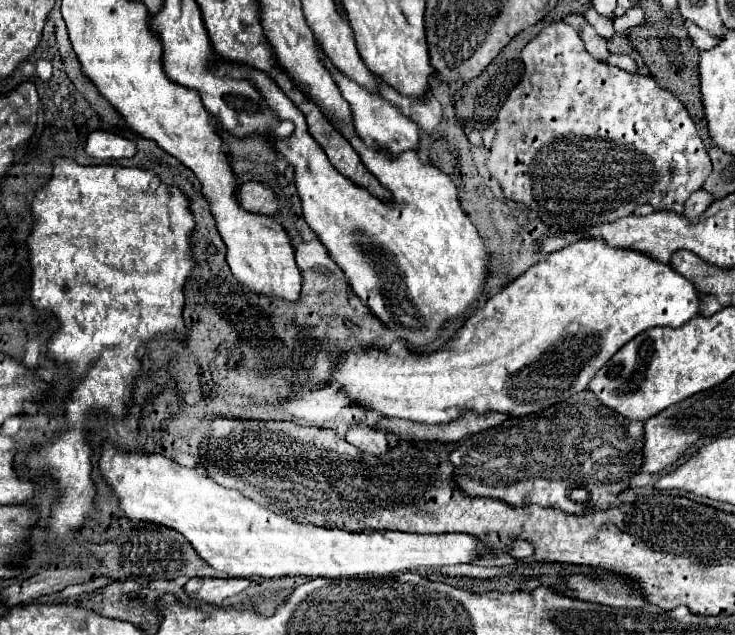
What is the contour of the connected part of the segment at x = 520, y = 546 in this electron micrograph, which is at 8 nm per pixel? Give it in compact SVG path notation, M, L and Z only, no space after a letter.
M517 540L517 542L513 542L513 550L511 550L511 556L513 558L517 558L517 560L521 560L521 558L527 558L527 556L531 556L533 554L533 546L529 544L529 542L521 542L521 540Z

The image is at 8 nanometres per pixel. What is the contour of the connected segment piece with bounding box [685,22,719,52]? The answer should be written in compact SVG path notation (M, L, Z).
M685 22L685 28L687 28L687 36L691 38L693 46L695 46L699 52L709 50L709 48L713 48L713 46L719 42L719 40L713 40L713 36L709 36L709 32L697 28L693 22Z

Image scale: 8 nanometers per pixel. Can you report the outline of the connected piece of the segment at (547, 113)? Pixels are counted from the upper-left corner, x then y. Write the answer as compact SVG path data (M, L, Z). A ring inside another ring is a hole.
M553 22L545 26L523 50L521 50L521 60L525 64L525 74L523 80L519 82L517 88L509 94L509 100L503 104L499 112L499 122L497 122L497 136L493 140L491 152L489 152L489 162L487 168L493 178L499 180L503 194L507 200L515 200L531 208L551 230L563 230L563 232L581 232L591 226L599 226L603 222L613 222L621 216L633 214L633 210L641 204L651 204L655 210L671 210L681 214L685 200L701 188L705 178L711 172L711 160L707 156L707 150L703 146L701 136L697 134L695 122L691 120L689 112L681 104L681 100L671 94L669 90L661 88L655 78L651 76L639 76L639 74L629 74L623 72L611 64L595 60L583 46L579 34L565 22Z

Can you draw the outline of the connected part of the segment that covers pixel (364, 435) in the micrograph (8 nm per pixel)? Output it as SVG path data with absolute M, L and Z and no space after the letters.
M365 424L351 426L347 430L345 438L347 438L349 444L353 444L359 450L369 452L369 454L379 454L379 452L387 452L389 450L389 444L385 440L385 432L379 432L373 426L365 426Z

